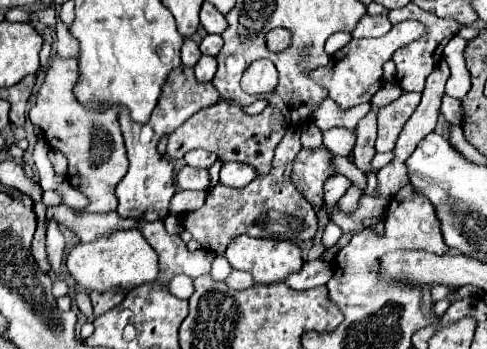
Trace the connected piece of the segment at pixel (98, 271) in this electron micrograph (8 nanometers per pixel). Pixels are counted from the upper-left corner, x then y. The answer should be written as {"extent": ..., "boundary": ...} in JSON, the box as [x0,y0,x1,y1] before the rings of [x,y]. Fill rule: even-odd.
{"extent":[66,230,158,292],"boundary":[[[118,230],[110,238],[74,246],[66,256],[66,268],[78,286],[86,290],[104,292],[114,286],[132,290],[144,282],[158,278],[158,256],[138,230]]]}

